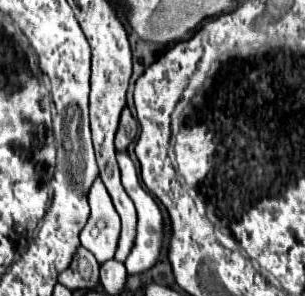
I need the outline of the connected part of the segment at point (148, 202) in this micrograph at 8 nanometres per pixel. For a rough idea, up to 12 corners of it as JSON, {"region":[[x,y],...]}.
{"region":[[117,154],[139,224],[127,272],[153,268],[163,248],[163,214],[141,188],[135,164]]}

